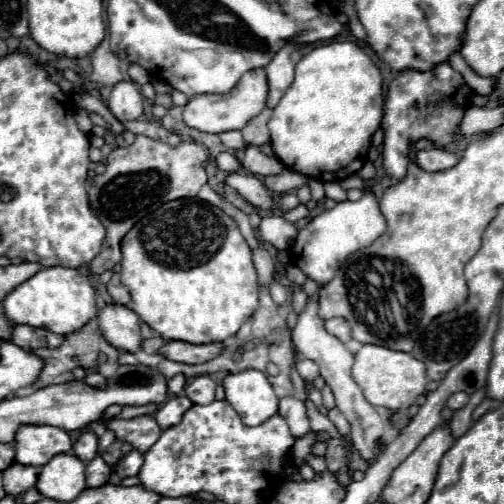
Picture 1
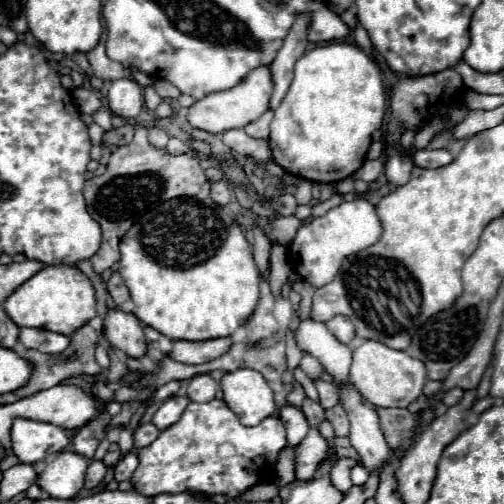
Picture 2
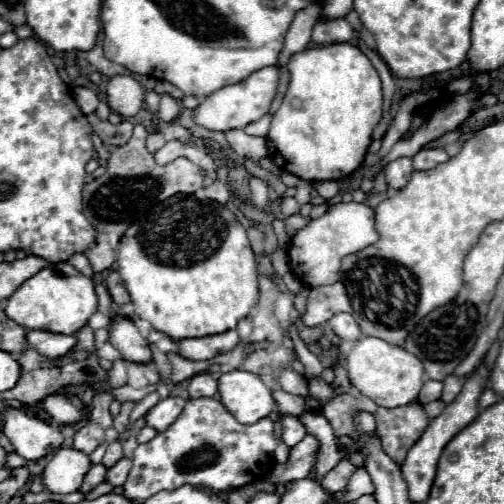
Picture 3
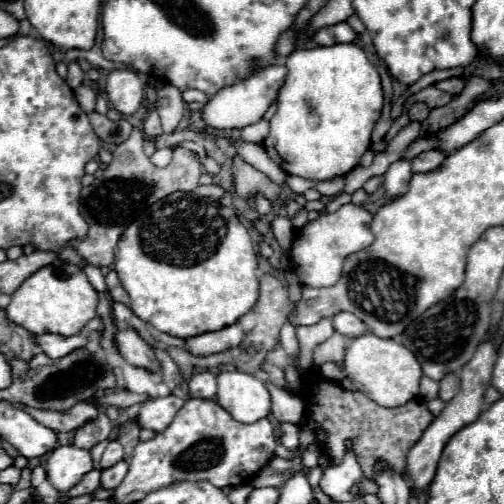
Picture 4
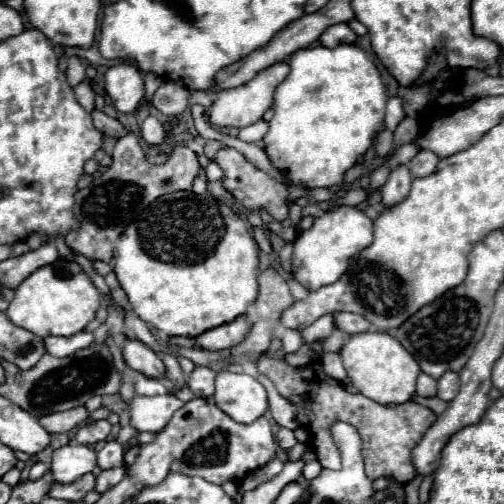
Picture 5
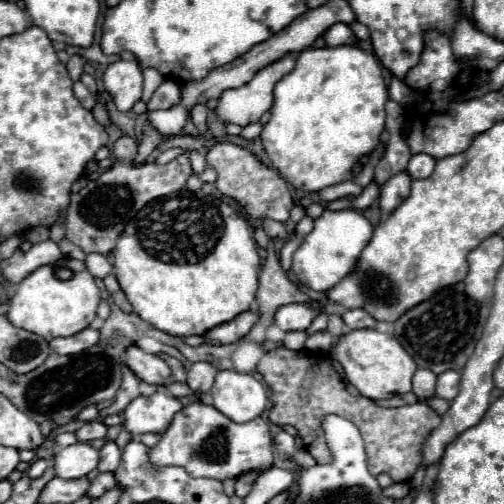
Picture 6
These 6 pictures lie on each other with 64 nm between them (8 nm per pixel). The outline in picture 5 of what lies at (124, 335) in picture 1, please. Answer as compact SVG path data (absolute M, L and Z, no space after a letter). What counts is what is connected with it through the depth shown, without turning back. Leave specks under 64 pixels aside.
M128 338L122 352L124 352L126 364L132 370L136 370L136 372L140 372L140 374L144 374L148 378L162 378L166 374L166 366L158 358L158 354L148 350L140 340Z

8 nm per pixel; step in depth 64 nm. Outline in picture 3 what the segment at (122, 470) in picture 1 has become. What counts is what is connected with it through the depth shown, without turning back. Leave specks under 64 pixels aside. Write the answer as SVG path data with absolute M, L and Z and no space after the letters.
M122 458L116 466L108 468L108 472L106 472L106 482L112 484L112 486L122 486L124 480L126 480L126 476L128 476L128 472L130 472L130 468L132 468L132 460Z

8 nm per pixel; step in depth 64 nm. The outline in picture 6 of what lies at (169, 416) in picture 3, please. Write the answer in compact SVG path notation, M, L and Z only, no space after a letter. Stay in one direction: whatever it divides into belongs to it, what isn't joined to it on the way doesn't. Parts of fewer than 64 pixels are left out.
M154 392L150 396L138 396L124 410L126 422L124 428L132 436L140 436L146 432L162 434L176 412L182 410L182 402L166 392Z

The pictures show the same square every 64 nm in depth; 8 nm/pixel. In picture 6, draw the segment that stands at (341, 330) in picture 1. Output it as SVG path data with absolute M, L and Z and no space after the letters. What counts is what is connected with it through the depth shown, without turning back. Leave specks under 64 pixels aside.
M356 308L356 310L348 310L342 320L352 328L352 330L358 330L358 328L374 328L378 322L368 316L368 312L364 312L362 308Z

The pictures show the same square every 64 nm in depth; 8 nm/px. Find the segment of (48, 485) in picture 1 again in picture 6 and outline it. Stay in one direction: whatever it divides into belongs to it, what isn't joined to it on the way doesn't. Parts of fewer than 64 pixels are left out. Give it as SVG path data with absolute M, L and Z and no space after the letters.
M76 442L72 446L66 446L54 456L56 476L68 480L82 478L98 466L98 458L100 452L86 442Z

